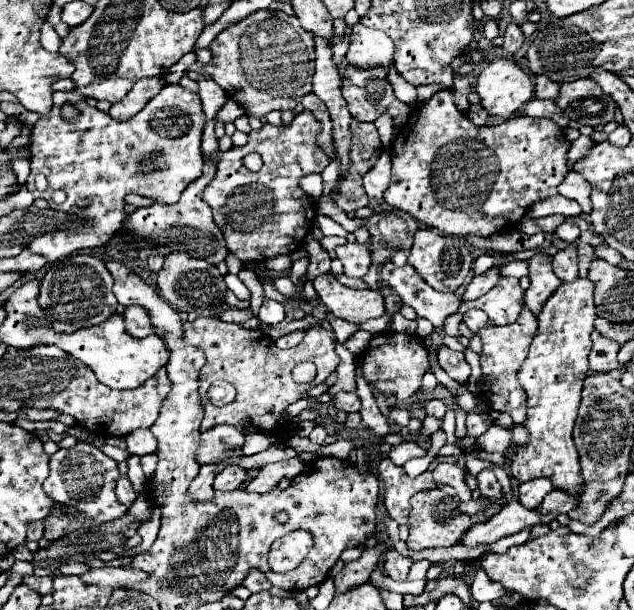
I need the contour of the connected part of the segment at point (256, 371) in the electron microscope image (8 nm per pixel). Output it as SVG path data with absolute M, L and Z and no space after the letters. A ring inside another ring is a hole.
M198 317L196 321L184 321L183 328L184 341L206 353L206 365L202 367L202 373L198 377L202 405L204 405L204 421L200 425L200 433L206 433L216 425L232 425L236 429L246 427L246 429L268 431L270 435L276 435L276 439L282 437L286 441L292 435L290 423L286 419L286 407L296 403L310 387L322 383L340 363L340 357L336 355L336 343L334 343L332 331L322 327L308 329L304 341L298 347L278 351L278 353L274 353L272 349L274 343L266 333L258 329L250 331L240 325L224 323L214 317L212 319ZM300 361L312 361L318 367L318 375L309 384L298 384L292 381L292 369ZM218 379L224 379L236 387L236 399L224 407L214 407L206 399L208 387Z

